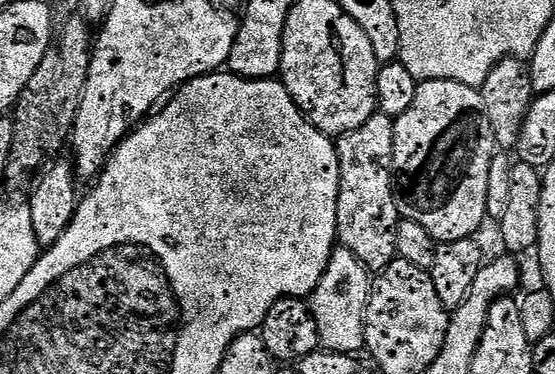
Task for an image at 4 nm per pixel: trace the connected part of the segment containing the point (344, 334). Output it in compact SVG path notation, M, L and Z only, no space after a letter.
M338 246L318 288L310 293L308 303L314 315L318 343L327 352L349 352L358 354L366 342L366 311L370 305L370 285L372 273L352 254L352 250Z

